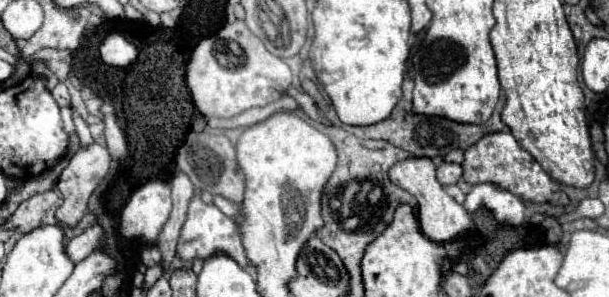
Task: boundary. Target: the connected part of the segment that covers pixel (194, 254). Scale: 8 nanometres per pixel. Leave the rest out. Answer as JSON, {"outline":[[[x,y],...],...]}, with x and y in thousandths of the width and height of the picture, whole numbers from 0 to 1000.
{"outline":[[[319,657],[312,670],[309,690],[309,717],[305,717],[305,744],[296,771],[296,798],[292,798],[292,832],[289,832],[289,865],[302,872],[302,879],[319,879],[319,872],[342,872],[345,859],[351,859],[351,845],[371,845],[371,859],[378,859],[394,899],[411,892],[411,879],[401,865],[401,832],[397,832],[397,798],[388,771],[388,751],[371,731],[355,690],[348,684],[335,684],[328,670],[328,657]]]}

